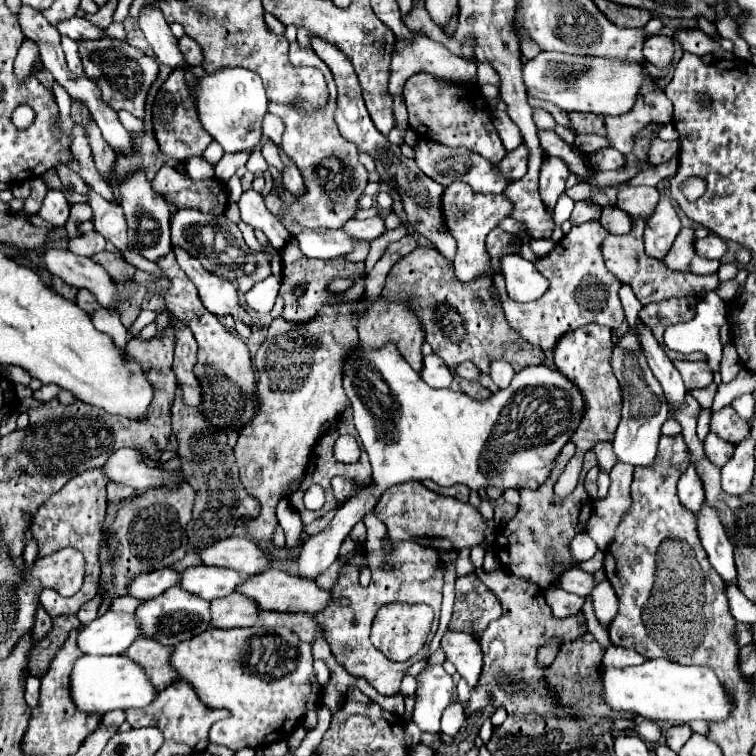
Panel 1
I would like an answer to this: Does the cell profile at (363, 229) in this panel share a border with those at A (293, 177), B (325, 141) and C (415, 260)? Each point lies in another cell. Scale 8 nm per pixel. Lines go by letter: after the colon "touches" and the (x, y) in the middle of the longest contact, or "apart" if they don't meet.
A: apart
B: touches (346, 222)
C: apart

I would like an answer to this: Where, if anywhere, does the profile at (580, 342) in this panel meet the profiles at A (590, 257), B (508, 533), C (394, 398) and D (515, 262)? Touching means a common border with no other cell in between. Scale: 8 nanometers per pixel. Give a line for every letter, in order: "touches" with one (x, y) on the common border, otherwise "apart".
A: touches (582, 326)
B: touches (574, 444)
C: touches (580, 395)
D: apart

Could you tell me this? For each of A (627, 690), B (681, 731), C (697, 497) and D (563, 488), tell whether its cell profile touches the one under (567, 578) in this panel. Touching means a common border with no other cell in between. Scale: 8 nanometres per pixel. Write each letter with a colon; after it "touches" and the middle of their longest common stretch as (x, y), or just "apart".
A: apart
B: apart
C: apart
D: apart

